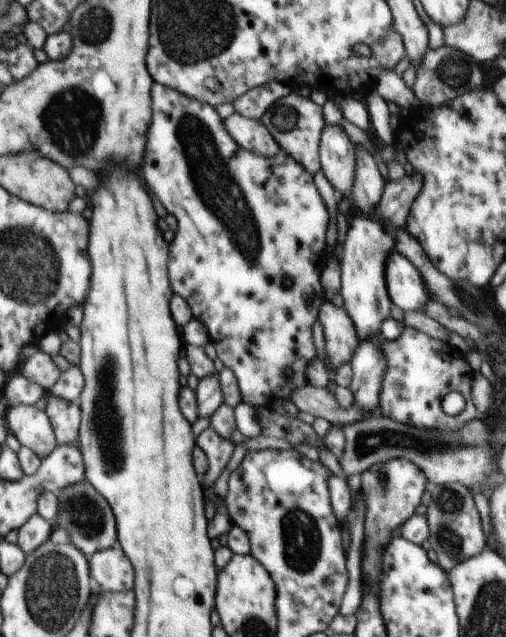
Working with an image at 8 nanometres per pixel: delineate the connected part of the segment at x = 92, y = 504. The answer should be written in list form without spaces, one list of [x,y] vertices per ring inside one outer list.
[[[87,479],[79,484],[73,484],[65,490],[59,490],[56,496],[59,496],[59,516],[57,516],[57,527],[65,530],[69,534],[69,540],[85,554],[90,557],[97,551],[111,548],[117,542],[117,530],[115,530],[115,518],[101,494],[91,488]]]

